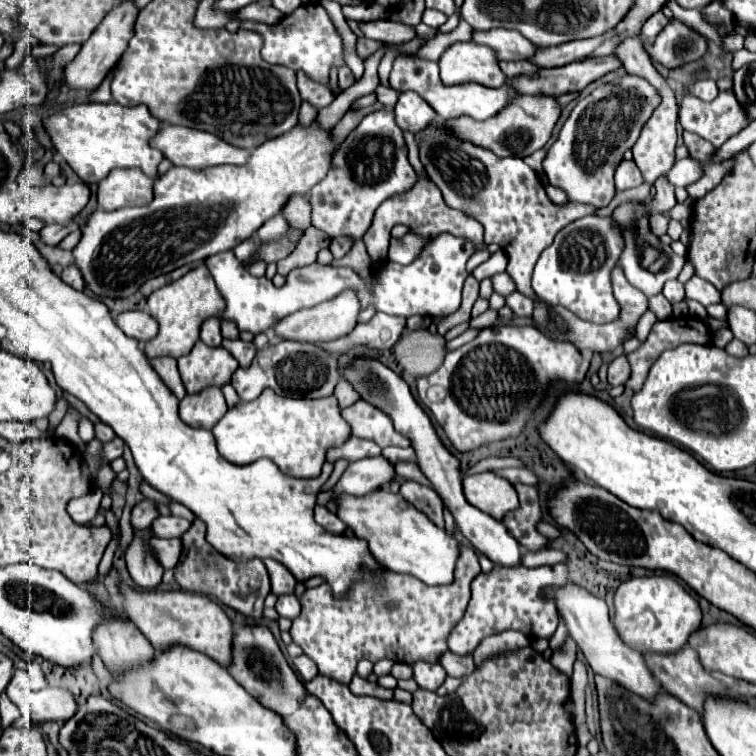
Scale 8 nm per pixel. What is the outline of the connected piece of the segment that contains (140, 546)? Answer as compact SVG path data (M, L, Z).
M150 528L134 530L134 538L126 550L128 572L130 572L132 580L144 590L156 588L162 582L162 572L164 572L164 568L158 564L158 560L154 560L154 556L150 556L150 548L146 548L146 540L150 540L150 536L154 536L150 532Z

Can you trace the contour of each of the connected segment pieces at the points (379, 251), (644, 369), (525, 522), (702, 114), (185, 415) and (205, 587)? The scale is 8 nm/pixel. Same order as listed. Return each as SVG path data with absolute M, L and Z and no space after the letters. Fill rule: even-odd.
M418 176L414 188L410 188L410 192L402 192L402 196L390 196L374 214L374 220L372 220L372 226L366 230L366 236L362 236L364 240L364 246L368 250L368 256L374 260L374 262L386 262L386 252L388 252L388 240L390 240L390 230L396 226L396 224L406 224L412 228L412 232L428 238L428 236L440 236L444 232L448 234L460 234L464 238L470 238L474 240L476 244L484 246L484 240L482 240L482 226L466 216L464 212L460 210L454 210L454 208L448 208L442 200L442 194L438 192L438 186L428 180L428 176Z
M686 316L686 318L668 318L660 320L652 326L648 340L628 354L628 362L632 366L632 376L626 382L628 388L638 392L642 384L646 382L650 366L656 362L656 358L664 350L672 350L684 342L692 344L708 344L710 342L710 330L704 320L698 320L696 316Z
M516 484L516 492L520 496L520 508L510 512L504 518L504 524L522 546L526 546L528 550L542 550L546 546L548 538L544 538L536 530L536 524L542 520L538 490L534 486Z
M728 90L719 92L712 102L688 94L680 104L680 124L684 130L706 138L718 148L718 144L724 144L730 136L746 128L750 120L746 120L746 112L738 106L734 92Z
M206 388L196 396L184 396L180 402L180 418L192 428L212 430L214 424L226 414L228 406L218 388Z
M198 518L192 522L190 530L182 536L182 544L184 544L182 558L174 570L176 582L180 584L182 590L206 594L246 616L260 618L256 610L260 602L264 606L264 598L270 594L270 578L262 560L250 560L250 564L234 564L234 560L226 560L226 556L216 552L206 542L206 524L202 524L202 520Z

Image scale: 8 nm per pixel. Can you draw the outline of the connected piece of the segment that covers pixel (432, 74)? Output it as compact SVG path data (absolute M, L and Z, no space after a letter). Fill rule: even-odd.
M400 54L394 60L388 82L390 82L390 86L394 90L400 90L400 92L412 90L412 92L420 94L424 100L428 100L428 104L436 110L436 114L442 120L458 118L462 114L468 114L474 120L486 120L486 118L498 114L508 104L508 100L510 100L510 94L504 88L486 88L482 84L444 86L442 80L438 80L438 62L418 60L418 56L412 56L412 54Z

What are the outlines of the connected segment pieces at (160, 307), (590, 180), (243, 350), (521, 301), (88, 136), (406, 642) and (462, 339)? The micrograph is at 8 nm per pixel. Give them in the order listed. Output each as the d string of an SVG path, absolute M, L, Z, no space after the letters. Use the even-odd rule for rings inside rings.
M206 264L196 266L194 270L190 270L186 276L182 276L174 284L166 284L164 288L152 292L148 296L148 310L158 320L160 332L154 340L146 342L146 348L144 348L146 356L148 358L154 358L154 356L180 358L180 356L188 354L192 350L194 342L198 340L202 322L212 316L220 316L222 308L224 308L222 294L216 290L214 278L210 276Z
M630 74L584 96L564 122L558 140L550 146L542 162L550 184L564 190L572 202L586 202L598 208L608 206L616 194L614 170L624 152L634 146L642 126L658 104L660 96L656 88L648 80Z
M236 338L236 340L224 340L222 346L238 360L238 364L240 364L242 368L246 368L246 366L252 362L254 354L256 354L254 342L244 342L244 340L240 340L240 338Z
M512 292L508 298L506 298L506 304L512 308L514 314L518 316L532 316L532 310L534 310L534 302L528 298L528 296L522 296L520 292Z
M114 102L74 104L44 118L44 130L48 132L54 150L86 184L104 180L114 168L140 168L146 176L156 176L156 166L164 156L150 148L148 140L158 132L158 128L160 122L146 106L126 108Z
M460 546L454 570L454 582L444 586L428 586L422 584L422 580L414 580L414 576L402 576L390 570L382 570L378 576L366 572L366 576L350 588L350 596L342 596L342 600L330 592L330 584L308 588L298 598L302 612L292 620L292 640L318 664L320 674L332 676L342 684L352 680L356 664L362 658L370 662L390 658L410 666L418 660L438 662L448 650L448 632L466 612L470 582L480 574L476 552L468 546Z
M468 328L464 334L460 334L458 338L454 338L452 342L448 342L448 350L454 350L454 348L460 348L460 346L464 346L464 344L466 344L466 342L470 342L472 338L476 338L480 330L482 330L482 328Z

